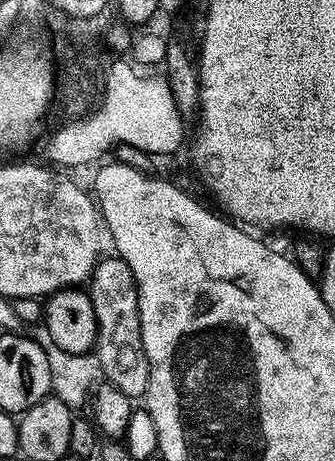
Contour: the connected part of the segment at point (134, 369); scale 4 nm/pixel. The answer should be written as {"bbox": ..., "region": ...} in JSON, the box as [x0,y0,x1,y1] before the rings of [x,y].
{"bbox":[90,257,150,397],"region":[[[119,257],[101,258],[92,271],[90,294],[98,333],[94,354],[101,363],[102,375],[122,393],[133,397],[143,396],[150,381],[150,365],[142,345],[142,325],[138,313],[138,289],[130,265]]]}

